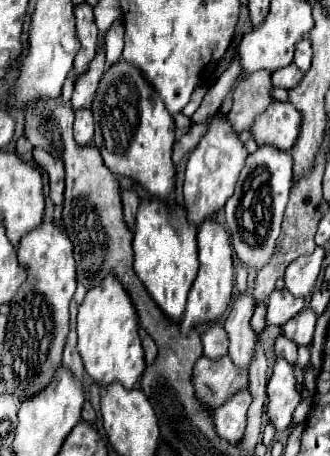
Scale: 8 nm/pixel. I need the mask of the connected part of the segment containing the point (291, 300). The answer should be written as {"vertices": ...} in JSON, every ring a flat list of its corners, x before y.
{"vertices":[[275,289,267,301,267,323,281,327,289,319,293,319,301,309,305,307,305,301,301,297,289,295,285,289]]}

